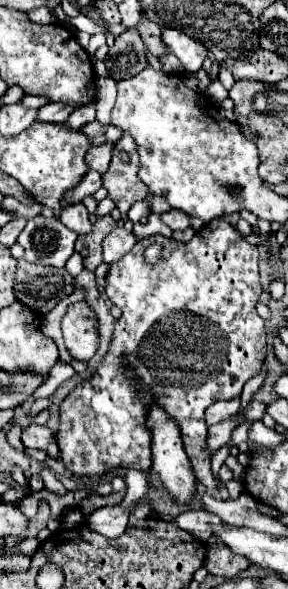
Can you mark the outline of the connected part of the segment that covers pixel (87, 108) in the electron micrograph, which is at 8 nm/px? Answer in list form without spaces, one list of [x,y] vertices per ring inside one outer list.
[[[94,103],[84,105],[84,107],[78,107],[78,109],[72,113],[72,117],[68,117],[68,121],[64,121],[64,125],[70,127],[70,129],[80,129],[84,123],[94,121],[94,113],[96,113]]]

